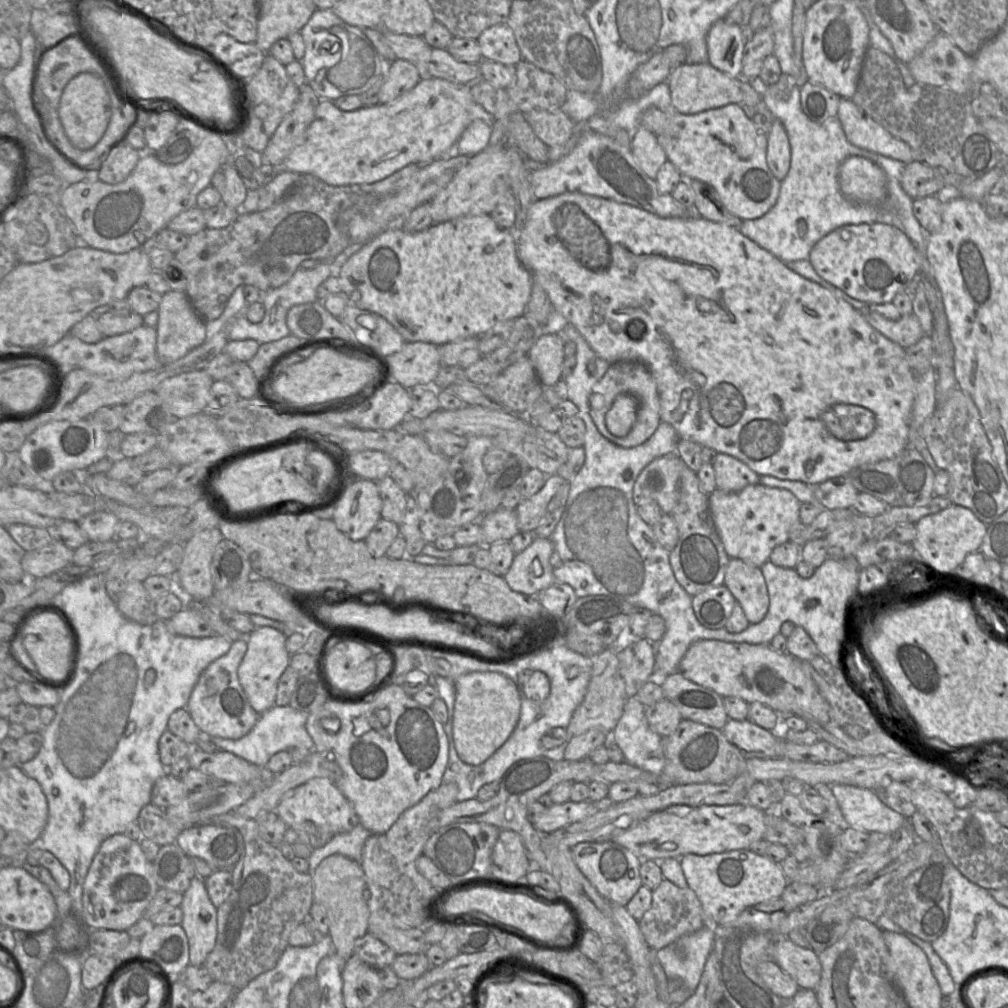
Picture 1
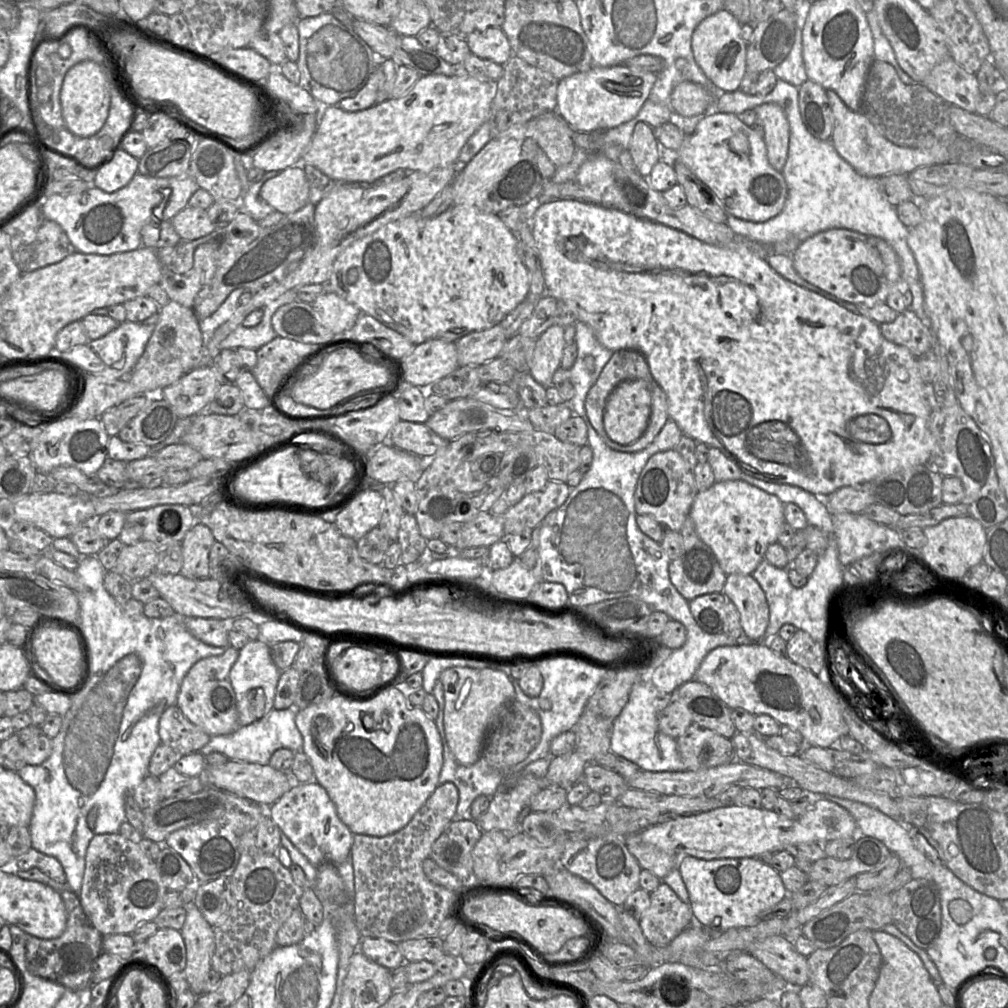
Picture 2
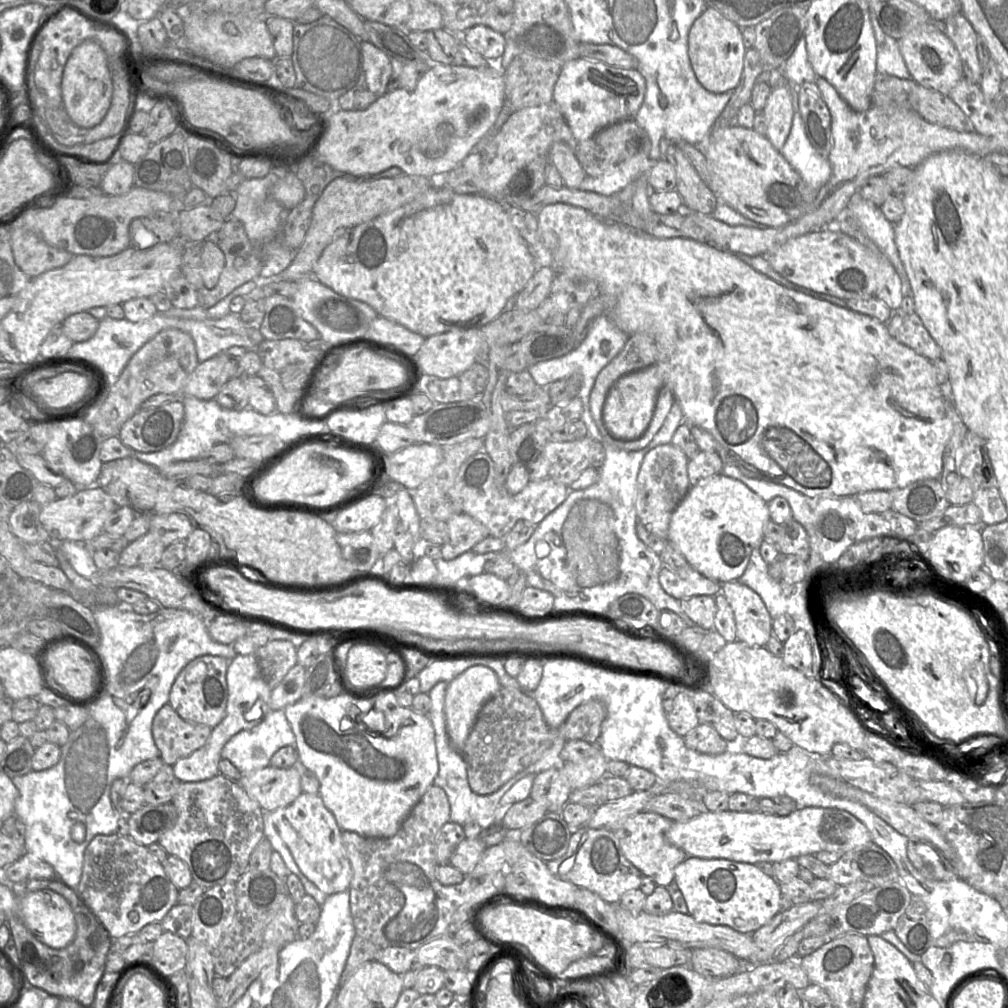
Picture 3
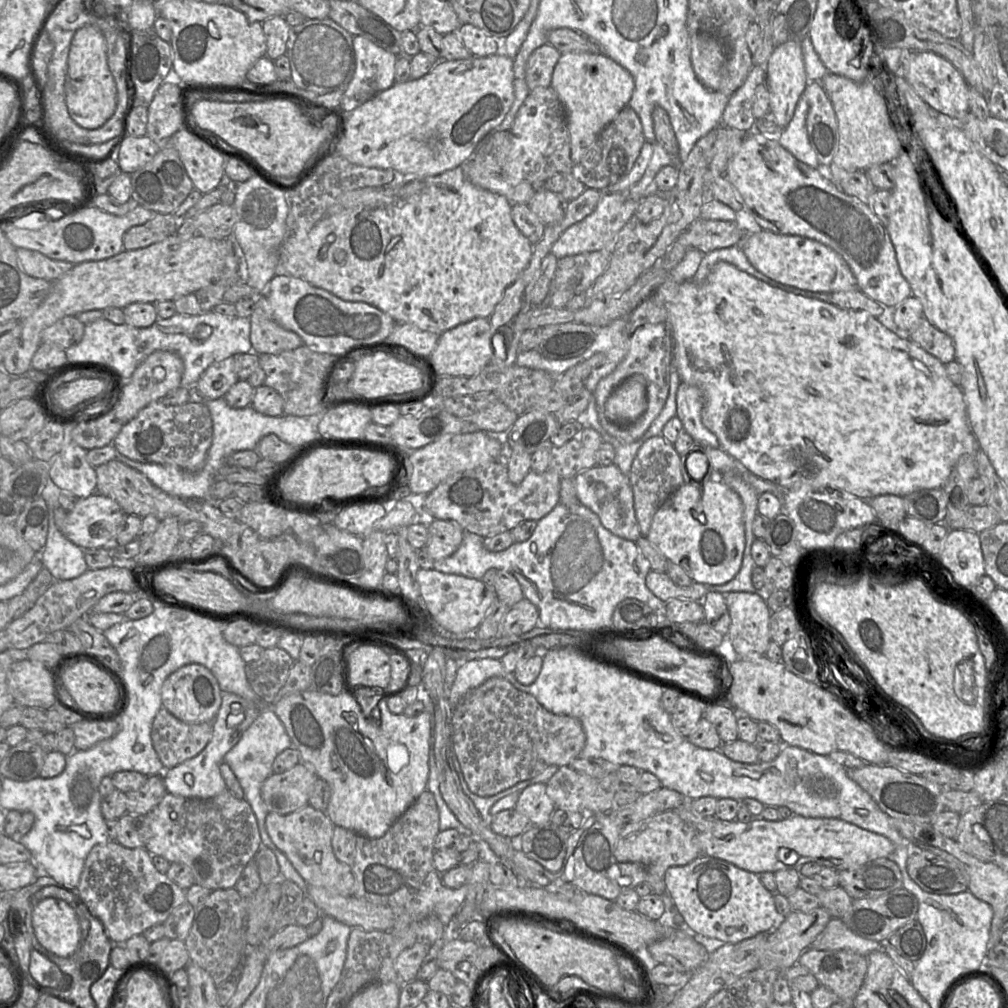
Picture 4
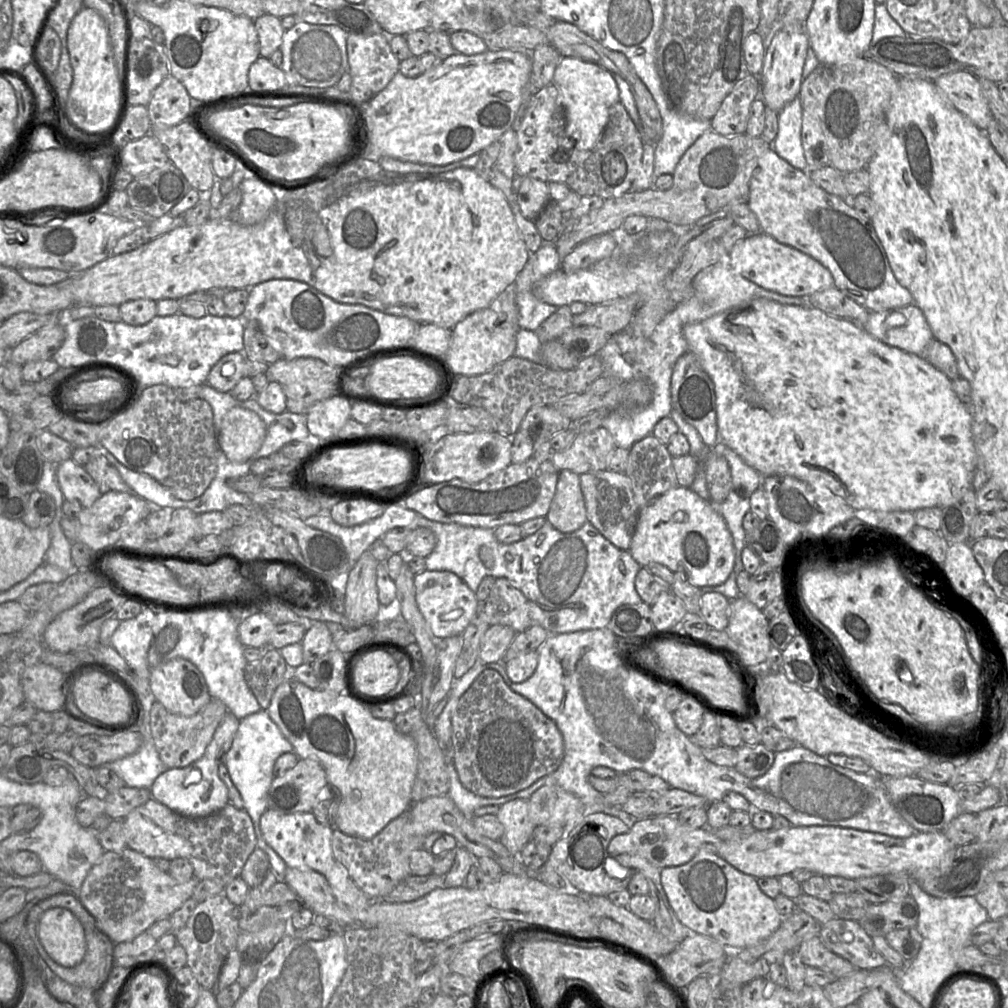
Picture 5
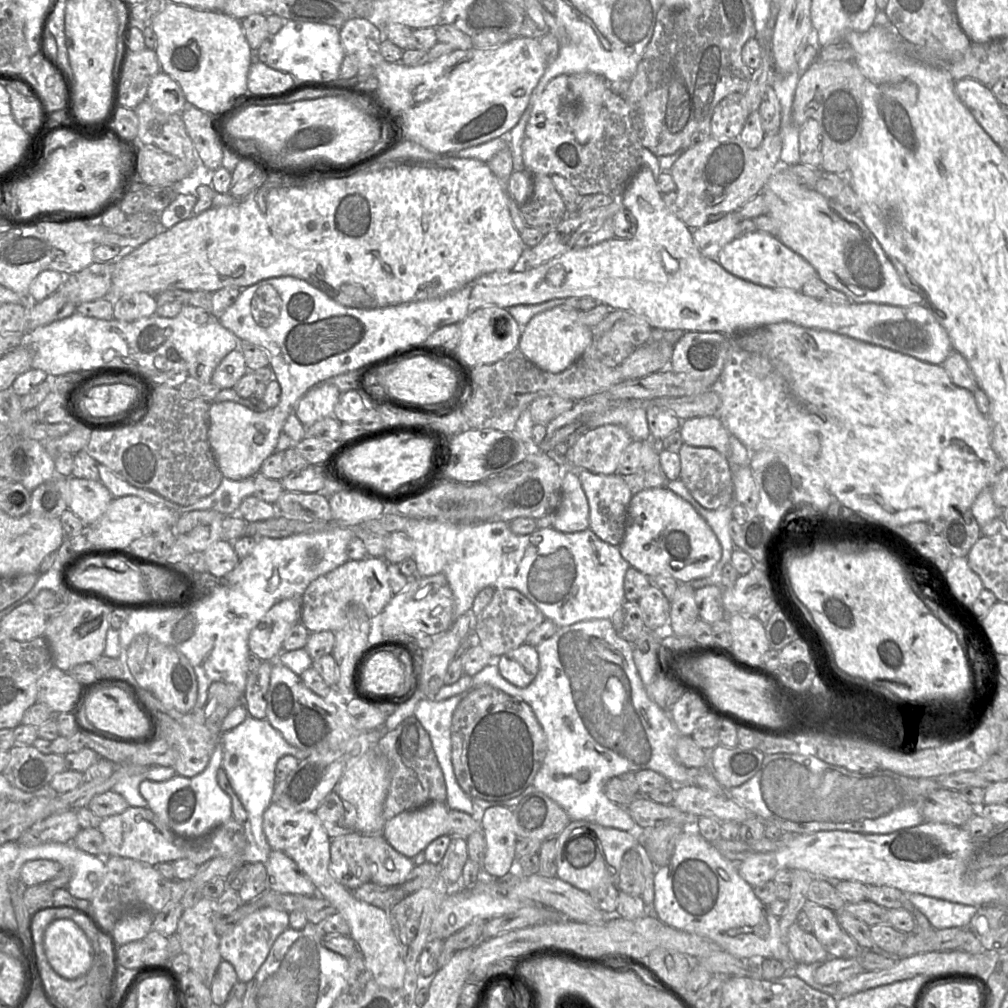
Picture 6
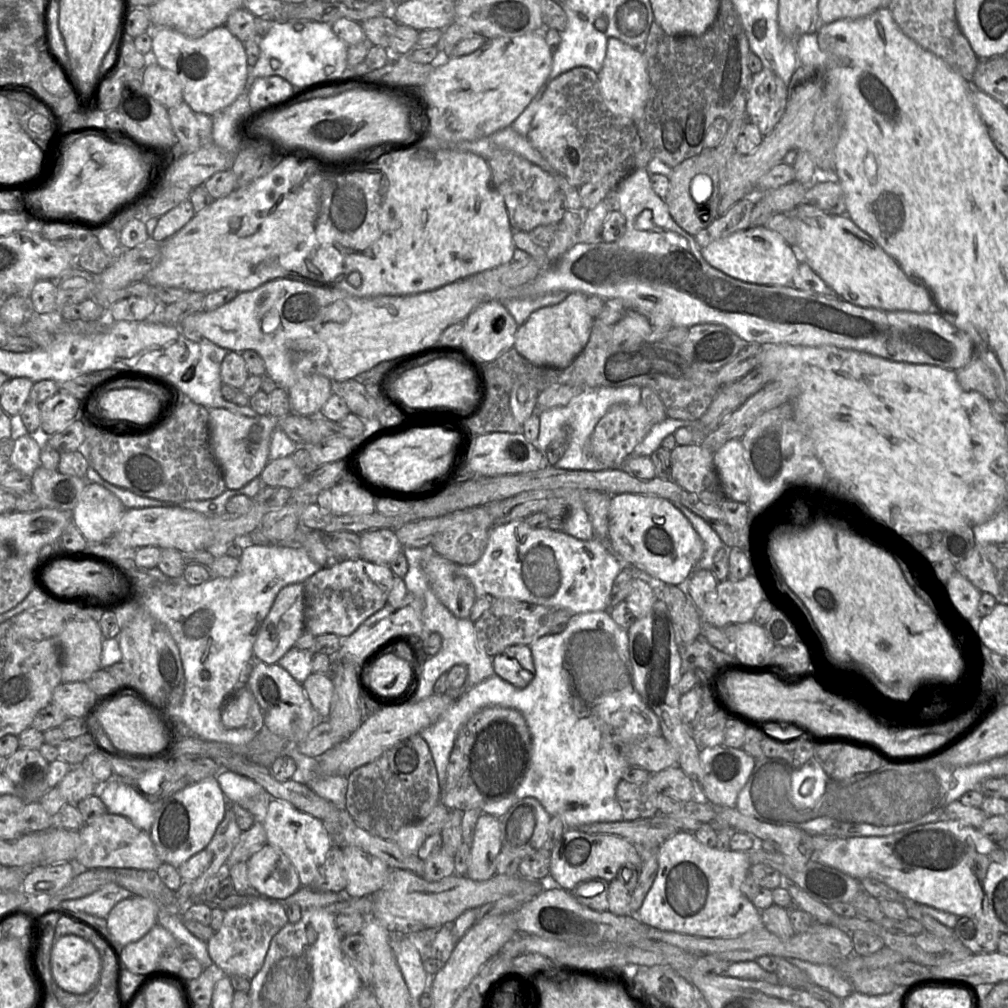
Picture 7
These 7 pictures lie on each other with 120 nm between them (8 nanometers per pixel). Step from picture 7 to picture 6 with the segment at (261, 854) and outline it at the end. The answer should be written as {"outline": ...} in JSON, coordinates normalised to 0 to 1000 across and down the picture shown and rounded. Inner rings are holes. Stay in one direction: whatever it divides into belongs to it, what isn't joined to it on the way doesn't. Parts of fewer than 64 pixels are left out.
{"outline":[[[270,843],[263,853],[266,881],[280,886],[300,889],[313,889],[314,884],[309,873],[283,846]]]}

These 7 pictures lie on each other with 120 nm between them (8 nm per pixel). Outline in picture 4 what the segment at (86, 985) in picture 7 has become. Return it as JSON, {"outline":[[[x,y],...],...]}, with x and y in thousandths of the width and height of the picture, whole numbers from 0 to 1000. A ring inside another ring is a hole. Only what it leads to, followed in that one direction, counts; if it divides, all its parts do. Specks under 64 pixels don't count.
{"outline":[[[45,891],[32,903],[34,927],[49,944],[62,950],[70,948],[79,934],[79,917],[74,904],[63,893]]]}

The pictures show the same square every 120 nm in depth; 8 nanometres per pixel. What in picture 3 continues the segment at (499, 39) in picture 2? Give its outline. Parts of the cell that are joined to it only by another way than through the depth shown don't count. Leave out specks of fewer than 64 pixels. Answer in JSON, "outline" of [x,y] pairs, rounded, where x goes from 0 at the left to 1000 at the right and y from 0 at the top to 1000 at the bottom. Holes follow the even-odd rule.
{"outline":[[[470,26],[456,35],[457,40],[480,57],[485,63],[496,58],[501,49],[500,35],[481,26]]]}

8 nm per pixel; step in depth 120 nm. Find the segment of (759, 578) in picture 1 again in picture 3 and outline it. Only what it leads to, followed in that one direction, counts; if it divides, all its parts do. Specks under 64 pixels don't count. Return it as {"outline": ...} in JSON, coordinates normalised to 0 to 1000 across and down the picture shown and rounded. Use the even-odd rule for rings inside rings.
{"outline":[[[733,576],[716,579],[715,587],[727,605],[731,635],[745,641],[759,642],[766,631],[766,613],[755,592]]]}

